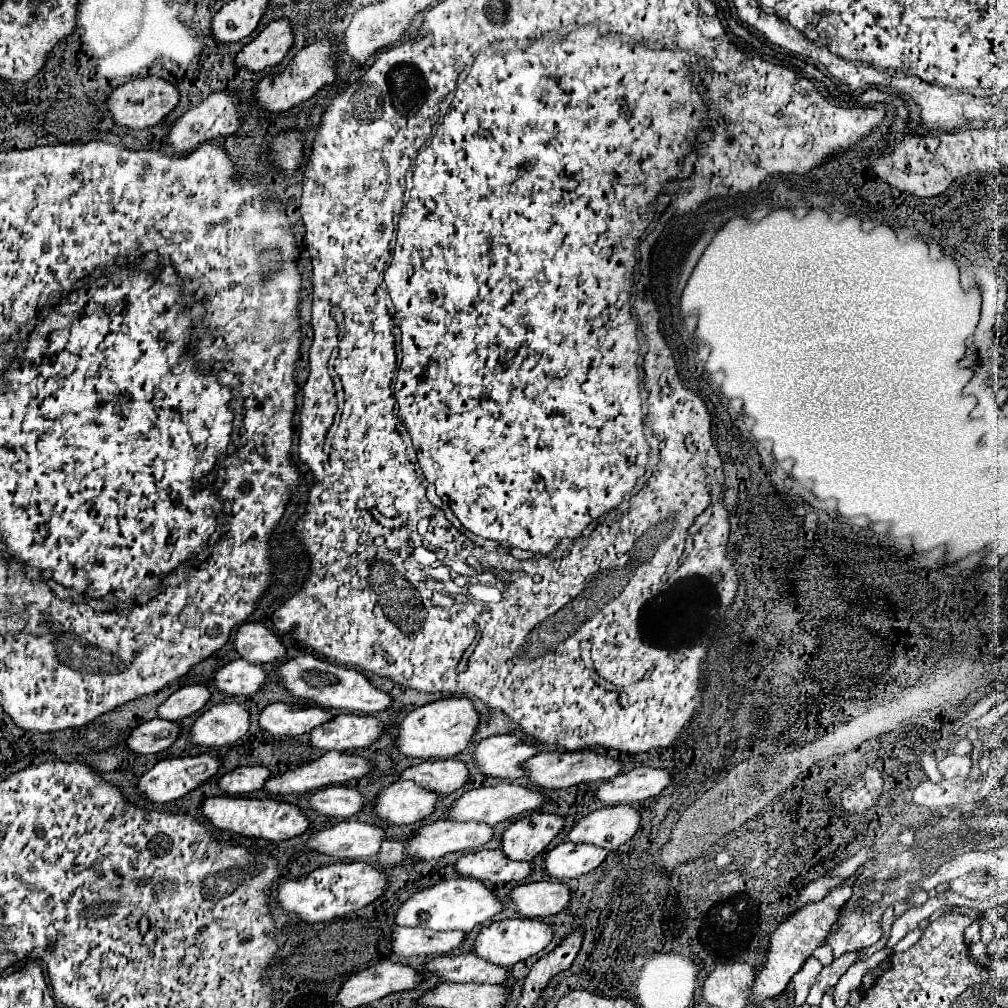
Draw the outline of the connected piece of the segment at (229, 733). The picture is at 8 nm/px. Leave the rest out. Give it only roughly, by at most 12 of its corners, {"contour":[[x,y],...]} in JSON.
{"contour":[[217,704],[197,718],[191,742],[229,746],[251,726],[243,704]]}

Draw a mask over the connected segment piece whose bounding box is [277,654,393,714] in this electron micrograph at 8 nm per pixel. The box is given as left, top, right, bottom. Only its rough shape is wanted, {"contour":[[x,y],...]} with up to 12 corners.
{"contour":[[297,656],[277,666],[289,694],[379,714],[393,696],[361,672]]}

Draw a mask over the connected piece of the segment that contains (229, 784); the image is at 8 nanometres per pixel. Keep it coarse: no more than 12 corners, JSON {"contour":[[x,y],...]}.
{"contour":[[237,768],[219,780],[223,792],[251,794],[263,790],[271,770]]}

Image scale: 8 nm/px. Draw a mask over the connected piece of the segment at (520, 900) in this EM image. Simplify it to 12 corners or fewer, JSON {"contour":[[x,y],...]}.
{"contour":[[541,880],[511,890],[517,912],[547,918],[565,912],[571,888]]}

